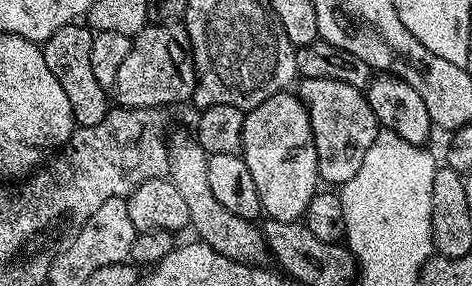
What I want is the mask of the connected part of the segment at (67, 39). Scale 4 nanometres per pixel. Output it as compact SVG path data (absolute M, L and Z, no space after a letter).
M83 23L66 25L53 35L49 35L49 39L42 42L41 48L45 67L53 71L54 78L57 79L57 83L61 83L61 88L69 99L69 107L73 107L76 126L93 127L93 123L101 123L101 119L105 119L105 115L109 112L109 104L107 105L109 93L93 76L93 63L89 60L89 54L93 51L92 30Z

